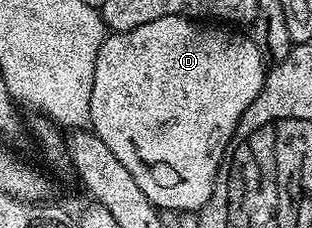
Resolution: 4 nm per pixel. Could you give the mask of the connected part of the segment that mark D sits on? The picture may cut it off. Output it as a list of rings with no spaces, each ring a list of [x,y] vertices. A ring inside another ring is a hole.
[[[163,16],[154,18],[154,22],[146,22],[134,30],[125,32],[113,32],[105,35],[102,46],[98,50],[98,58],[94,62],[94,86],[90,90],[90,125],[91,131],[96,133],[106,146],[110,146],[110,154],[130,170],[134,182],[138,182],[140,195],[149,204],[155,204],[157,209],[181,212],[197,212],[204,207],[204,203],[210,198],[212,187],[216,181],[216,171],[220,169],[224,161],[224,152],[232,141],[234,130],[242,118],[242,114],[258,98],[258,94],[264,85],[266,75],[266,61],[264,55],[258,50],[256,41],[251,35],[239,36],[239,31],[229,30],[224,26],[213,26],[208,22],[197,22],[186,16]]]

